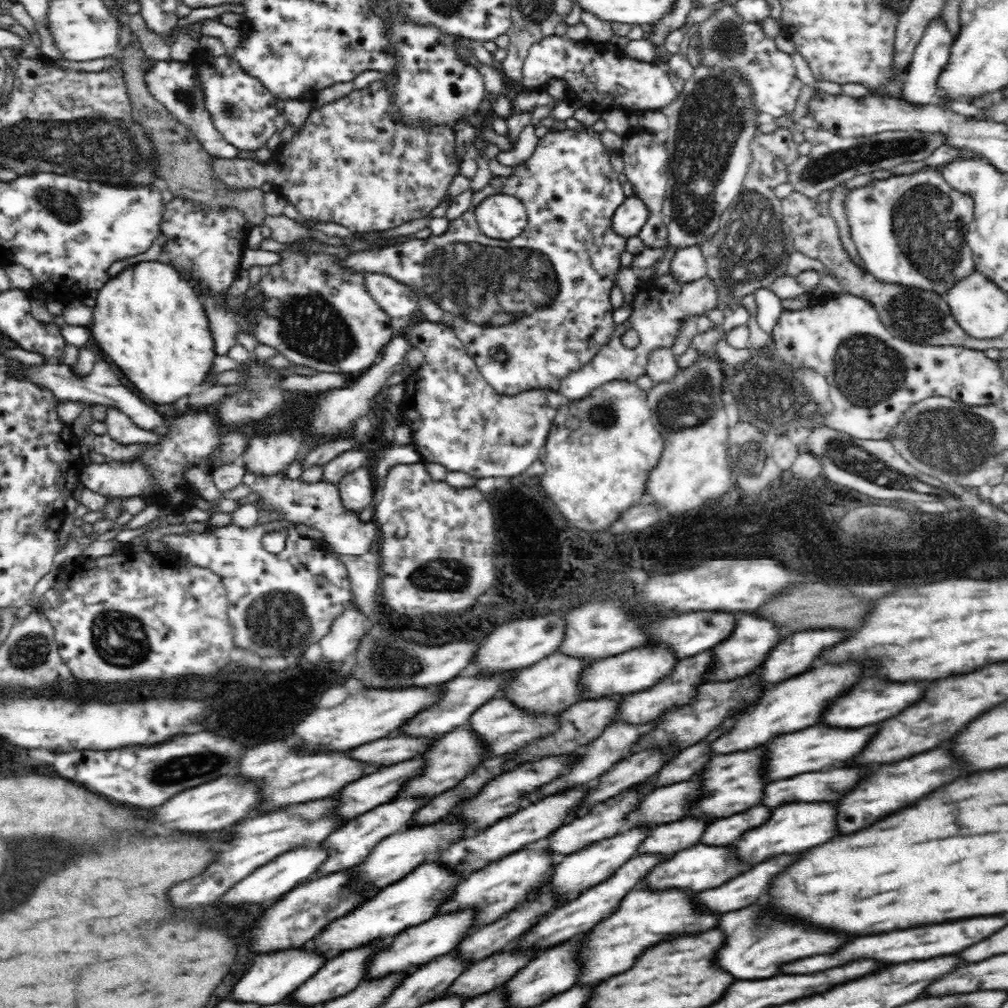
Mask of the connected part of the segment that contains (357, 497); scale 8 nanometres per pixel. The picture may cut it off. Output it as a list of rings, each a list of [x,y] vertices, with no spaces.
[[[366,466],[344,475],[338,487],[340,487],[342,503],[349,511],[358,513],[373,504],[376,494],[374,474]]]

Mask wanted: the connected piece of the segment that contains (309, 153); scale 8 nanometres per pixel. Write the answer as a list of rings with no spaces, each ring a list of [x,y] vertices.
[[[382,80],[371,83],[366,90],[360,90],[360,92],[352,91],[350,96],[330,104],[330,106],[324,106],[322,110],[314,110],[312,114],[307,116],[304,126],[300,128],[299,132],[294,134],[292,142],[288,146],[284,146],[280,150],[280,154],[274,154],[274,158],[270,160],[270,164],[274,166],[258,166],[258,163],[254,163],[250,158],[240,158],[240,156],[233,159],[219,159],[218,157],[212,157],[211,170],[213,172],[214,180],[217,180],[219,184],[223,184],[228,192],[236,192],[236,190],[252,190],[252,188],[260,188],[264,182],[270,182],[272,185],[280,186],[280,194],[289,201],[289,204],[293,204],[298,209],[302,218],[308,221],[320,222],[335,222],[340,226],[345,226],[353,234],[372,233],[377,234],[382,230],[390,230],[390,228],[396,228],[396,226],[402,226],[402,224],[408,224],[408,222],[414,222],[414,220],[420,220],[420,218],[426,218],[443,202],[443,196],[449,187],[450,182],[459,174],[458,160],[456,159],[455,140],[456,134],[454,131],[448,129],[440,129],[440,127],[432,128],[425,127],[424,129],[410,129],[404,127],[402,118],[399,118],[394,107],[391,105],[391,94],[389,94],[389,88],[387,84]]]

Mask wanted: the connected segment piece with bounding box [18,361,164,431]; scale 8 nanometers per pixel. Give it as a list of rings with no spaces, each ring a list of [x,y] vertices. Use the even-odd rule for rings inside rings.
[[[52,362],[40,366],[26,366],[24,372],[18,373],[28,377],[28,379],[32,379],[39,386],[50,388],[50,391],[54,392],[54,395],[62,401],[72,400],[90,404],[91,406],[98,404],[98,406],[114,408],[127,414],[134,424],[147,431],[152,430],[152,428],[160,428],[160,430],[164,428],[164,417],[162,414],[156,413],[152,407],[147,403],[145,404],[144,399],[141,400],[140,395],[126,381],[125,384],[120,382],[122,379],[119,373],[114,372],[114,368],[108,362],[97,362],[92,368],[92,372],[88,376],[84,376],[84,378],[75,375],[68,365],[58,365]]]

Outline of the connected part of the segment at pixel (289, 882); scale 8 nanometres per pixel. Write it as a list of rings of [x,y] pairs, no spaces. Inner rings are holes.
[[[320,845],[286,852],[286,854],[278,856],[276,860],[260,866],[242,883],[232,886],[228,890],[228,894],[222,898],[222,902],[230,904],[230,906],[238,906],[238,904],[256,904],[256,902],[278,898],[280,894],[286,894],[286,892],[290,892],[294,887],[315,878],[315,875],[321,870],[322,864],[328,860],[328,856],[330,856],[328,849]]]

